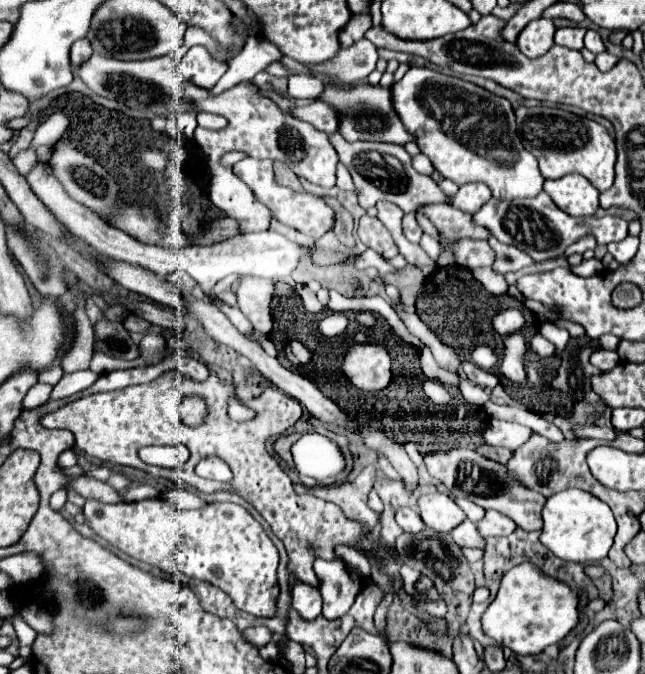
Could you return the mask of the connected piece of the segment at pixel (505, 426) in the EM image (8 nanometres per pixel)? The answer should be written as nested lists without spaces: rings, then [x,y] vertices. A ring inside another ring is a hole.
[[[492,420],[490,426],[482,432],[482,438],[488,446],[502,446],[508,450],[516,450],[520,444],[524,444],[530,438],[532,430],[520,424],[504,422],[504,420]]]

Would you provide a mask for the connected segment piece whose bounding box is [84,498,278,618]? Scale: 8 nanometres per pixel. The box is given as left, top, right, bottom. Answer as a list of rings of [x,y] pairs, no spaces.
[[[152,498],[132,504],[104,504],[98,500],[86,500],[84,516],[100,538],[110,542],[124,554],[158,566],[160,570],[170,574],[176,574],[176,570],[180,570],[188,578],[210,582],[222,588],[242,612],[262,618],[276,616],[278,550],[260,522],[256,522],[246,510],[240,510],[240,506],[230,502],[212,502],[202,510],[176,510],[166,498]]]

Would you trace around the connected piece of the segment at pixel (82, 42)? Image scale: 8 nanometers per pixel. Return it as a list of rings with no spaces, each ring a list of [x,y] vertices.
[[[80,38],[72,44],[72,52],[70,52],[70,58],[72,58],[72,66],[80,66],[88,56],[92,54],[92,48],[88,44],[86,38]]]

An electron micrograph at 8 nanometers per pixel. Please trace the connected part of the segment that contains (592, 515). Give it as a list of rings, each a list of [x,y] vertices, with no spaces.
[[[574,488],[558,492],[546,500],[542,516],[544,528],[540,532],[540,542],[558,558],[586,564],[600,562],[608,556],[608,550],[612,548],[616,534],[616,520],[612,516],[610,506],[598,500],[596,496]]]

